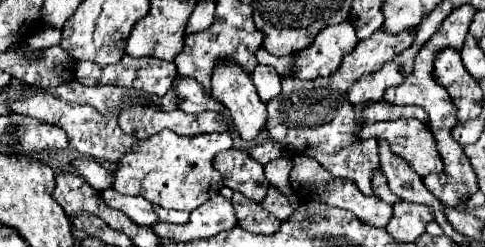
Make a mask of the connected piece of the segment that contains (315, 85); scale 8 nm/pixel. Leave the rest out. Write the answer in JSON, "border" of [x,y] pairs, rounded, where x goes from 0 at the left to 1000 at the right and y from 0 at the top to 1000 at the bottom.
{"border":[[[784,113],[771,154],[742,162],[734,194],[713,219],[701,275],[676,316],[647,324],[614,324],[614,316],[581,316],[581,372],[553,413],[553,486],[544,526],[553,534],[553,567],[573,575],[586,607],[598,607],[606,632],[639,632],[660,656],[685,713],[718,721],[734,737],[742,777],[767,785],[763,721],[771,688],[784,672],[779,599],[771,559],[742,559],[742,510],[730,478],[730,429],[718,405],[722,348],[751,300],[767,300],[788,275],[792,251],[825,219],[854,162],[854,113],[829,138],[792,138]]]}

